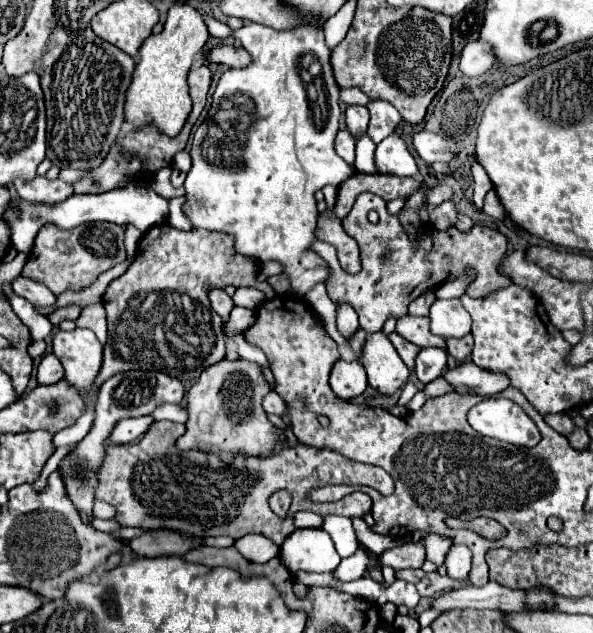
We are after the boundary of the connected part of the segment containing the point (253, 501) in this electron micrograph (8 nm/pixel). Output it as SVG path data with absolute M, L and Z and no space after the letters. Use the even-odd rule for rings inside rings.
M160 420L160 422L152 422L152 426L148 428L148 432L144 434L144 438L140 438L134 444L126 444L126 446L114 446L108 444L106 446L106 458L100 466L98 472L98 488L96 488L96 498L116 506L118 516L116 520L122 526L144 526L144 528L168 528L168 530L176 530L182 532L186 536L230 536L230 538L242 538L246 534L262 534L268 540L272 540L274 544L282 544L284 538L294 530L294 522L292 516L298 510L310 510L316 514L340 514L340 516L362 516L370 510L372 500L362 494L362 492L354 492L350 496L344 496L338 502L326 502L326 504L314 504L308 498L308 492L318 488L318 486L330 486L330 484L364 484L370 488L376 488L380 494L390 494L394 492L394 480L378 466L366 466L362 462L354 462L348 460L332 450L318 450L318 448L310 448L304 444L298 444L294 448L284 448L278 454L272 454L268 458L254 458L254 456L238 456L230 466L222 464L216 456L198 452L198 450L190 450L190 452L180 452L174 448L176 438L184 432L182 424L170 422L170 420ZM280 488L286 488L292 492L292 506L288 510L288 518L280 518L278 514L274 514L268 506L268 496Z

